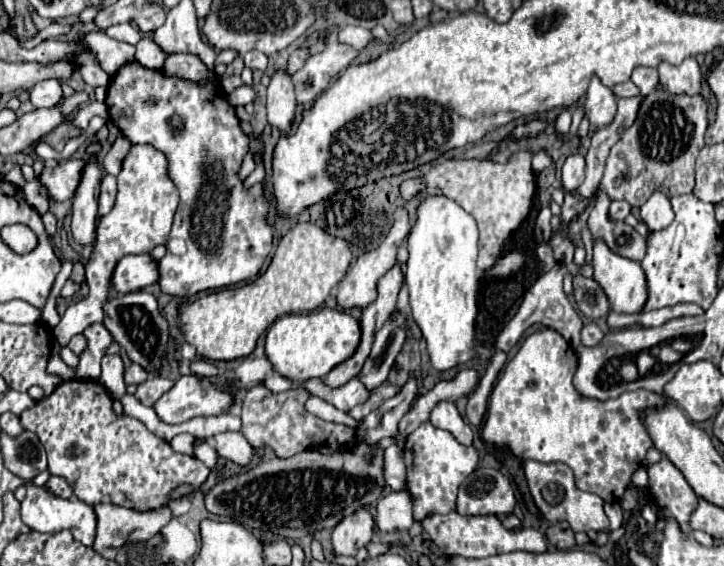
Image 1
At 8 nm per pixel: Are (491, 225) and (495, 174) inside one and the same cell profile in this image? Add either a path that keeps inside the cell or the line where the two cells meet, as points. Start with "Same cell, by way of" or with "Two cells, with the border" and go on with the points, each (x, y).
Same cell, by way of (495, 200)

